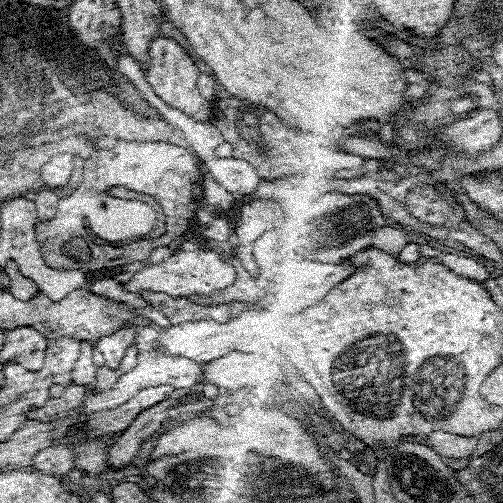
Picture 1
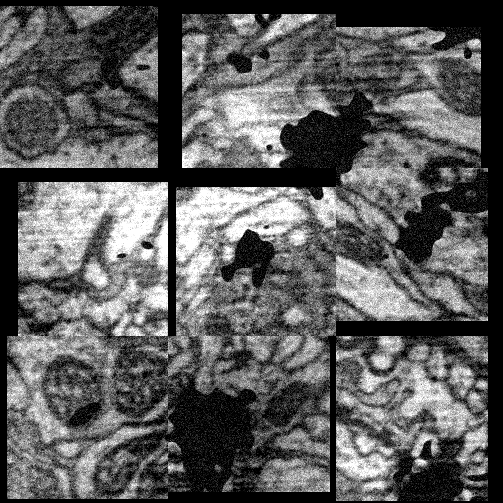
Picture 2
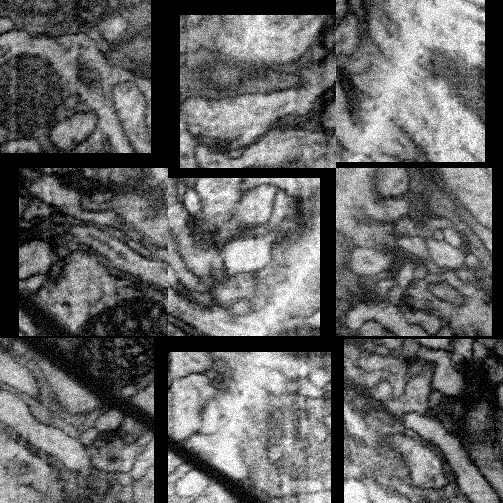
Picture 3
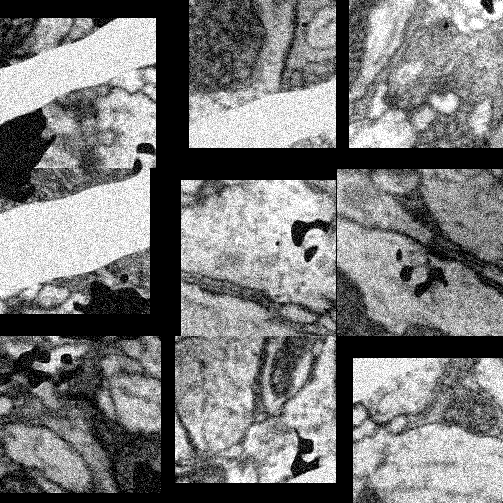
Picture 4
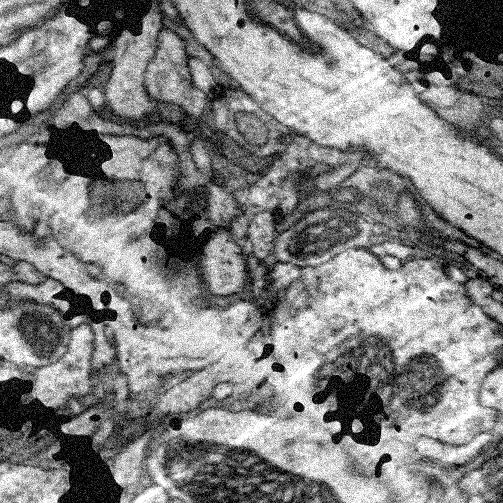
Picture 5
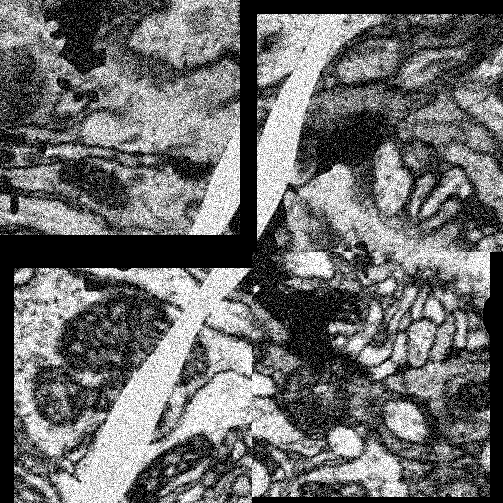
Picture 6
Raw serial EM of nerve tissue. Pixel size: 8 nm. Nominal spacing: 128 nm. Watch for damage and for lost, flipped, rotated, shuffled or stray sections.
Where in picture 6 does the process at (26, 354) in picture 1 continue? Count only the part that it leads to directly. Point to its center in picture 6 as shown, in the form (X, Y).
(443, 335)

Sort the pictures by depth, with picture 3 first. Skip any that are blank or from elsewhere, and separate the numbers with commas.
3, 6, 2, 1, 5, 4

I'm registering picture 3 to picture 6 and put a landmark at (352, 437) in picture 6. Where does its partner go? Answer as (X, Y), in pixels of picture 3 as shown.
(348, 480)

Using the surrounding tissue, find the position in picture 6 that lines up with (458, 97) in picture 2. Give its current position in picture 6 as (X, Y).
(111, 209)

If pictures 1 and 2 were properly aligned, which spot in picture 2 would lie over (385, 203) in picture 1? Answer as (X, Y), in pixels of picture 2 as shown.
(433, 73)

